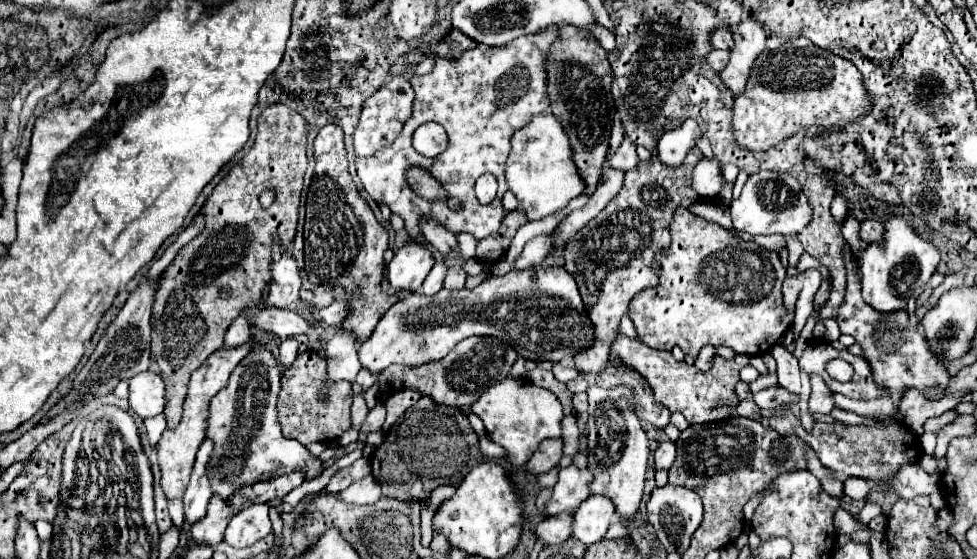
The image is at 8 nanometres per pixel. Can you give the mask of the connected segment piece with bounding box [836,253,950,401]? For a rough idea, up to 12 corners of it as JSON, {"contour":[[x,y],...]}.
{"contour":[[858,263],[836,321],[862,345],[878,385],[944,389],[950,375],[906,311],[862,301]]}

